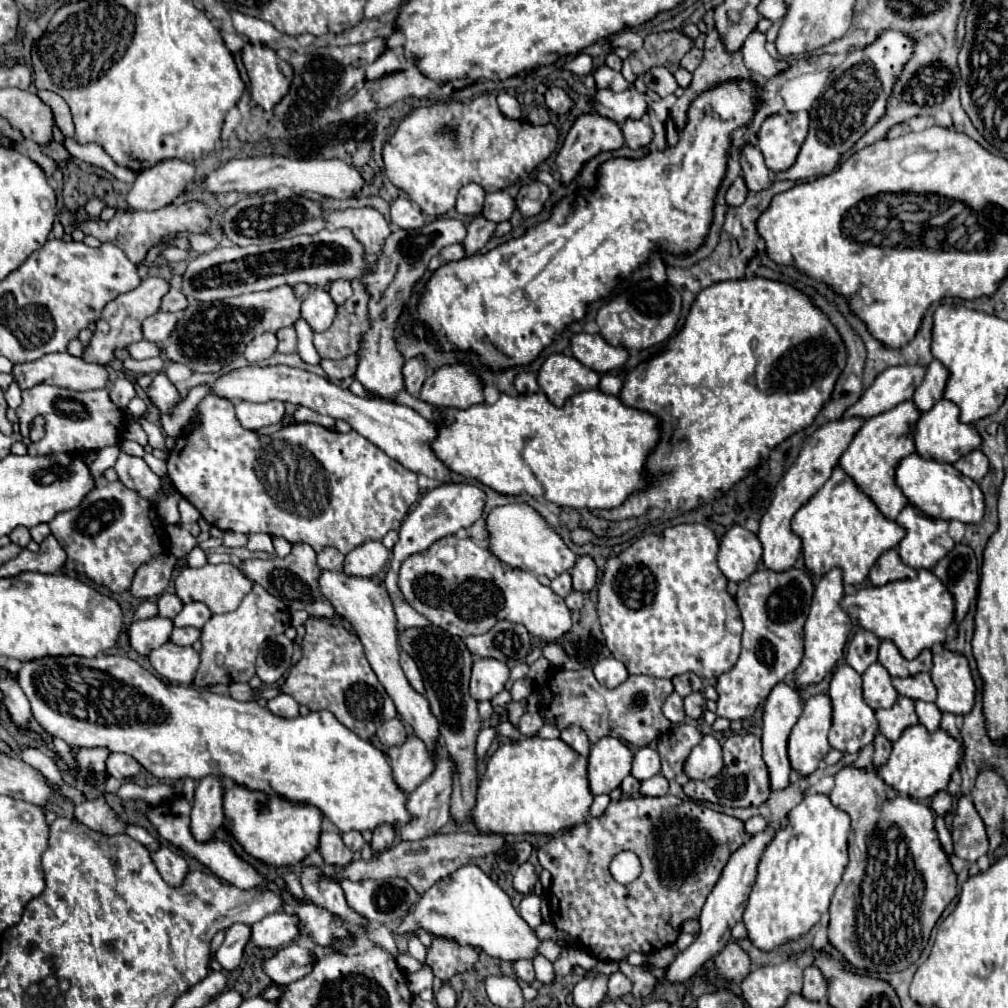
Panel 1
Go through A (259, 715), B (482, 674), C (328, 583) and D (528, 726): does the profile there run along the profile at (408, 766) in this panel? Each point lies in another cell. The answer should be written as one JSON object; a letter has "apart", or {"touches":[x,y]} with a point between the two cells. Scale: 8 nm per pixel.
{"A":{"touches":[392,776]},"B":"apart","C":{"touches":[427,747]},"D":"apart"}

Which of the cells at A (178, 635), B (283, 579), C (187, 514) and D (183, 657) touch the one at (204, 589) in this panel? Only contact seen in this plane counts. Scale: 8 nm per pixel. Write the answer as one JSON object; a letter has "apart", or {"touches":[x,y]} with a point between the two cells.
{"A":"apart","B":{"touches":[245,575]},"C":"apart","D":"apart"}

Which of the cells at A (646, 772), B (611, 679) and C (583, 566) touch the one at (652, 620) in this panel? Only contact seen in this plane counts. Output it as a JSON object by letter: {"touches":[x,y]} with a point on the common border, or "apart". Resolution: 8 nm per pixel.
{"A":"apart","B":{"touches":[621,662]},"C":{"touches":[598,582]}}

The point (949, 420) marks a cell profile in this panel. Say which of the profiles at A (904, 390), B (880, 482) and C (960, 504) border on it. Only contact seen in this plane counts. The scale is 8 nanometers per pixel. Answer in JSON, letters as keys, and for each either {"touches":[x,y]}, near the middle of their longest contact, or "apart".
{"A":"apart","B":{"touches":[913,431]},"C":{"touches":[932,459]}}

